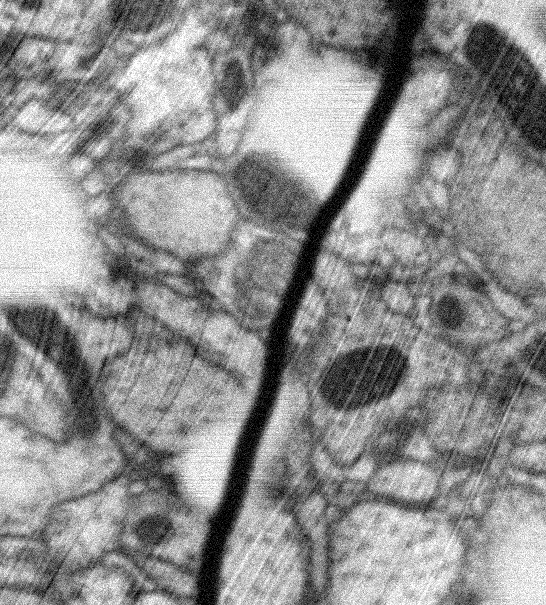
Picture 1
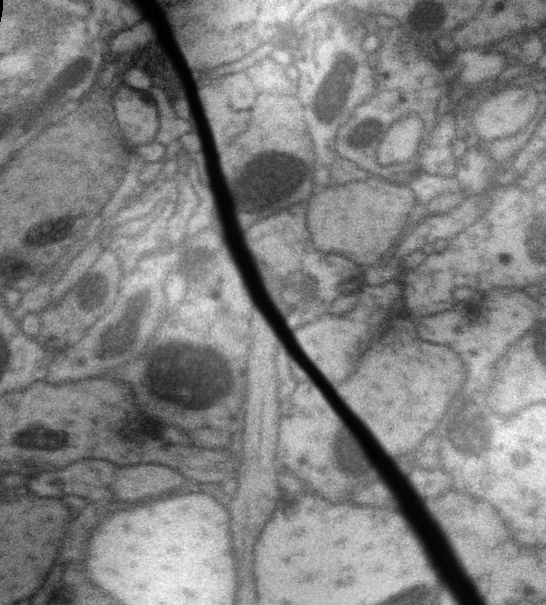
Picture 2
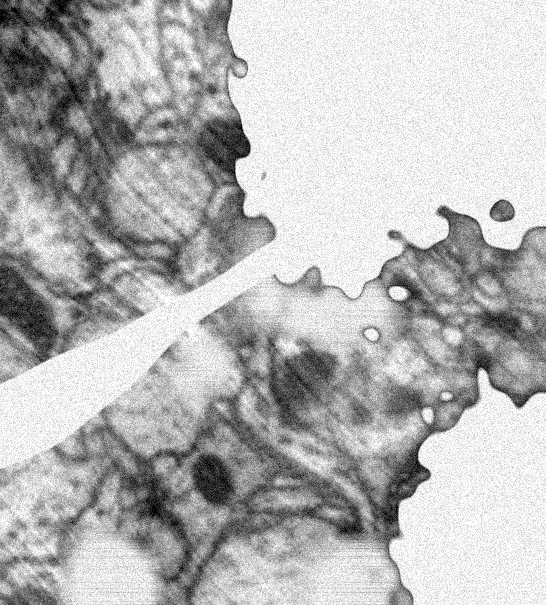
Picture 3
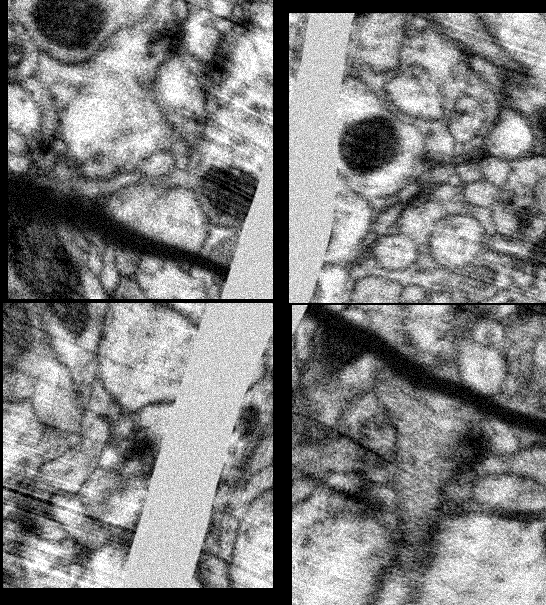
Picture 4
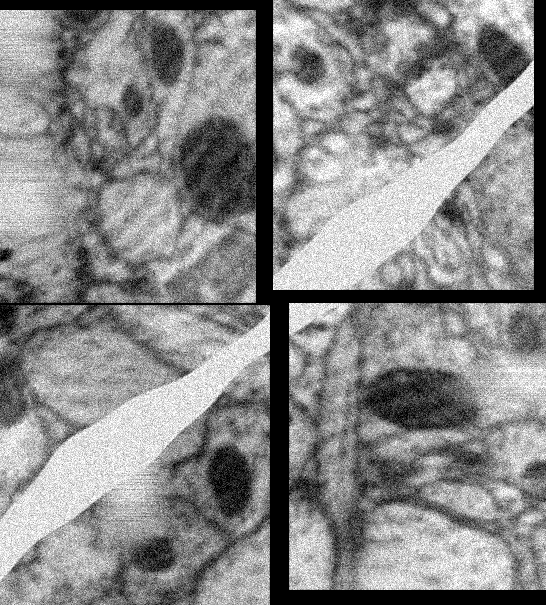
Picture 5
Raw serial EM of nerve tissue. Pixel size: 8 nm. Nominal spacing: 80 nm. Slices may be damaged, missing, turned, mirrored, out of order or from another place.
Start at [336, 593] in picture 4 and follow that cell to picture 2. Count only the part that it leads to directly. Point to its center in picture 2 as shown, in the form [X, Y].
[340, 590]

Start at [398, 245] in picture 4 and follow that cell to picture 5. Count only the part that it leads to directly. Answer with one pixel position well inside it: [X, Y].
[323, 168]

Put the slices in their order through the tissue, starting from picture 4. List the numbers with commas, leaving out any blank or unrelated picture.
4, 3, 1, 5, 2

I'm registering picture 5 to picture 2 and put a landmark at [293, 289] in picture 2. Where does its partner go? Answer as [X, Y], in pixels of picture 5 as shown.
[197, 292]

